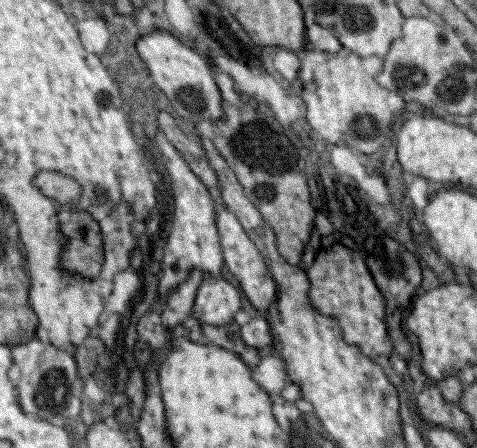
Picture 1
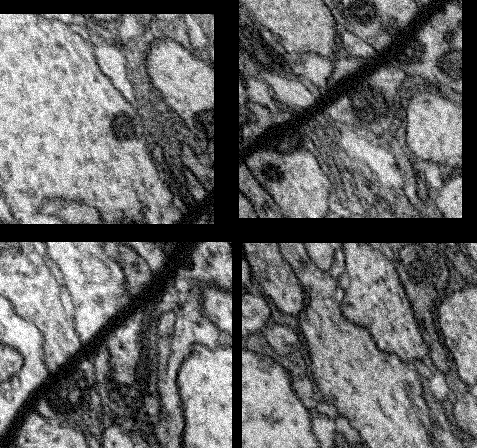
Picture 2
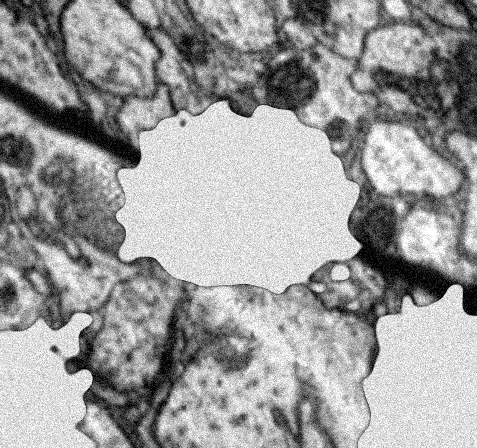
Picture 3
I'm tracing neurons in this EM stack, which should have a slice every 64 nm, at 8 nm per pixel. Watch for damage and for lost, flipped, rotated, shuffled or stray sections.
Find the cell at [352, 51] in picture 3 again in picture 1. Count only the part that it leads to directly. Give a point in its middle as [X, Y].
[357, 16]

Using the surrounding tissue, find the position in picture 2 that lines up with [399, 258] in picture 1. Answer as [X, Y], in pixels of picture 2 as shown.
[429, 260]

